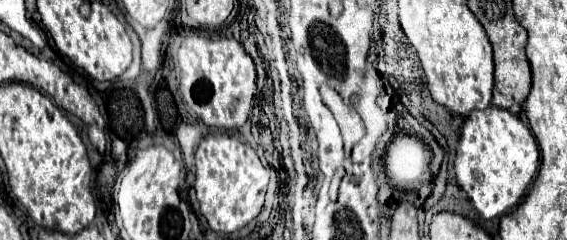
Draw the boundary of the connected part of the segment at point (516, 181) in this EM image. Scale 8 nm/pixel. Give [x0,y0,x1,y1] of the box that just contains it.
[453,105,539,219]

